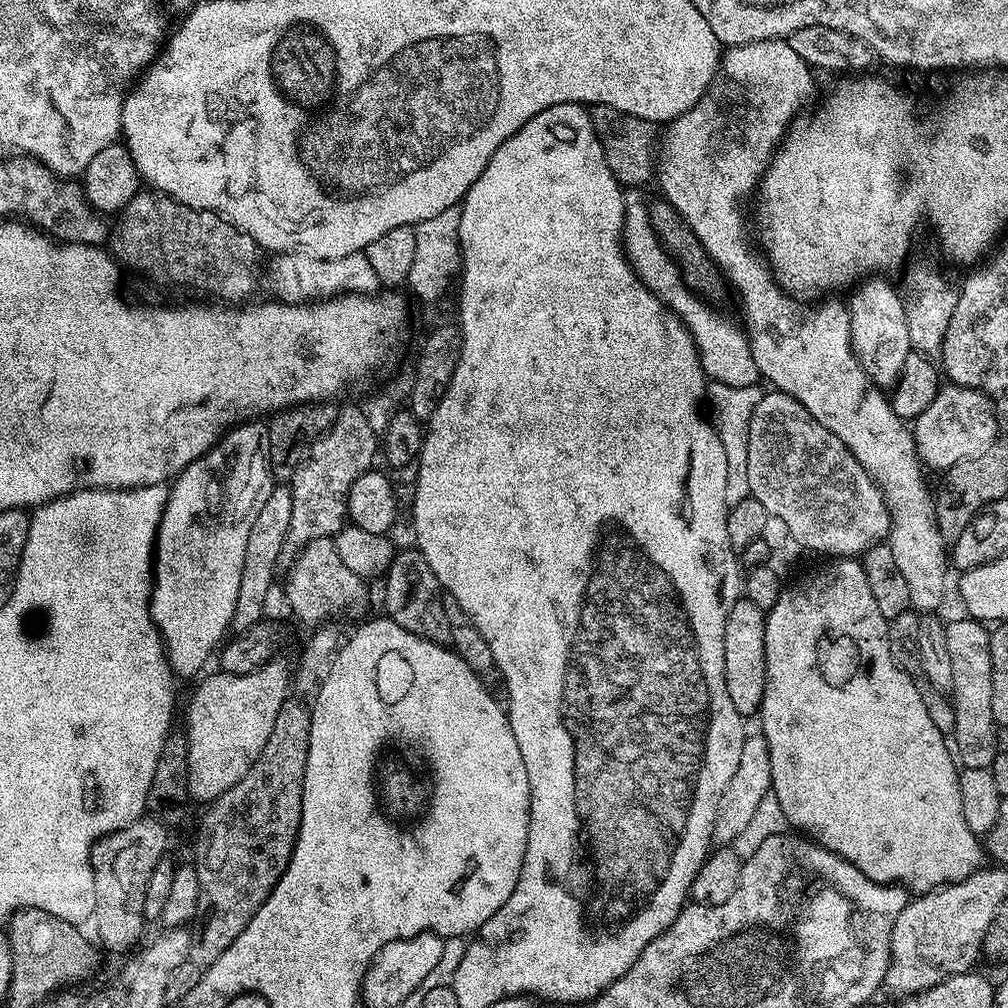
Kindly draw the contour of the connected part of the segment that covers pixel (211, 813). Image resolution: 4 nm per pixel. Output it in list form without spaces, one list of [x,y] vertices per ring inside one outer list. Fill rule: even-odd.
[[[286,702],[282,710],[278,710],[278,718],[274,718],[274,730],[270,730],[270,738],[266,738],[266,746],[262,746],[262,754],[246,770],[246,774],[230,790],[226,790],[217,799],[207,805],[204,817],[200,820],[200,829],[196,832],[196,873],[198,874],[198,906],[192,941],[186,950],[186,958],[182,958],[182,966],[174,970],[170,978],[170,986],[166,986],[165,1005],[175,1006],[194,986],[198,986],[198,978],[218,962],[222,950],[246,930],[246,922],[254,918],[254,914],[266,902],[272,893],[272,887],[282,878],[286,866],[292,857],[296,845],[296,835],[300,829],[302,818],[302,786],[306,774],[306,754],[310,746],[311,711],[300,704]]]

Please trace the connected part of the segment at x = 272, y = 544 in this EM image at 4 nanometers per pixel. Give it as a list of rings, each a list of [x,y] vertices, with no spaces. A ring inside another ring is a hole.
[[[288,486],[273,487],[272,493],[266,499],[261,512],[257,514],[250,534],[246,538],[246,559],[242,561],[242,578],[238,582],[238,600],[234,606],[234,616],[231,627],[236,630],[253,628],[261,623],[264,603],[268,600],[268,591],[272,588],[272,574],[276,562],[280,558],[280,550],[284,550],[288,540],[290,526],[292,489]]]

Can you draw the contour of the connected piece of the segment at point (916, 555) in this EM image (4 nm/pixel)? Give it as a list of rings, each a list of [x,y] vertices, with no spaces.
[[[781,38],[779,40],[763,40],[762,42],[750,42],[749,44],[734,44],[731,45],[723,53],[720,62],[720,71],[711,88],[705,92],[703,98],[698,101],[690,110],[686,110],[686,114],[682,114],[678,118],[667,121],[665,130],[658,140],[658,159],[656,161],[656,170],[654,173],[655,179],[660,179],[660,193],[663,199],[667,200],[668,205],[676,211],[684,220],[685,226],[698,238],[698,242],[706,250],[706,254],[716,263],[717,268],[720,269],[721,277],[726,281],[727,287],[736,291],[736,296],[740,299],[740,312],[744,315],[744,324],[742,323],[743,331],[748,337],[748,345],[752,351],[754,362],[758,366],[761,377],[766,381],[769,380],[773,389],[784,392],[788,396],[793,396],[796,401],[802,406],[806,406],[806,410],[810,410],[810,414],[814,418],[818,418],[818,422],[822,422],[822,426],[826,426],[826,430],[830,430],[830,434],[834,434],[834,438],[838,438],[846,446],[846,450],[850,450],[850,454],[854,454],[854,458],[859,462],[866,471],[872,475],[872,481],[880,487],[880,493],[884,495],[884,501],[888,504],[888,513],[892,516],[892,529],[888,532],[886,542],[890,546],[890,550],[894,550],[894,566],[902,574],[902,578],[906,581],[906,587],[910,590],[910,605],[917,613],[932,614],[937,611],[936,607],[944,600],[944,591],[948,588],[948,568],[950,569],[950,552],[946,547],[942,534],[938,530],[938,522],[936,521],[936,506],[933,499],[929,496],[926,489],[920,485],[920,470],[922,470],[922,463],[916,455],[916,443],[912,437],[911,427],[906,426],[905,421],[898,418],[898,414],[894,414],[889,397],[885,395],[881,389],[877,388],[872,380],[866,374],[866,370],[862,370],[862,366],[856,361],[855,354],[852,353],[852,343],[850,342],[850,313],[846,307],[845,301],[828,300],[820,309],[803,308],[801,301],[797,297],[787,293],[781,288],[775,276],[772,274],[771,267],[763,255],[748,241],[748,232],[750,236],[750,228],[744,225],[744,212],[740,209],[740,203],[744,199],[751,197],[756,189],[760,186],[760,179],[764,176],[764,172],[768,168],[768,163],[772,161],[772,155],[776,153],[776,149],[780,147],[780,141],[783,140],[793,120],[801,115],[800,107],[807,102],[812,96],[812,76],[814,76],[813,69],[809,68],[806,62],[802,62],[802,58],[798,58],[798,54],[794,54],[794,50],[790,50],[787,39]]]

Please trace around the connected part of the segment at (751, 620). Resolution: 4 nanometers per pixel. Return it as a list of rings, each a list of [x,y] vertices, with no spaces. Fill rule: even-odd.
[[[741,598],[730,606],[730,614],[726,614],[726,634],[722,638],[722,658],[726,690],[730,693],[730,702],[734,702],[734,710],[745,718],[755,717],[766,690],[766,613],[754,606],[754,602]]]

